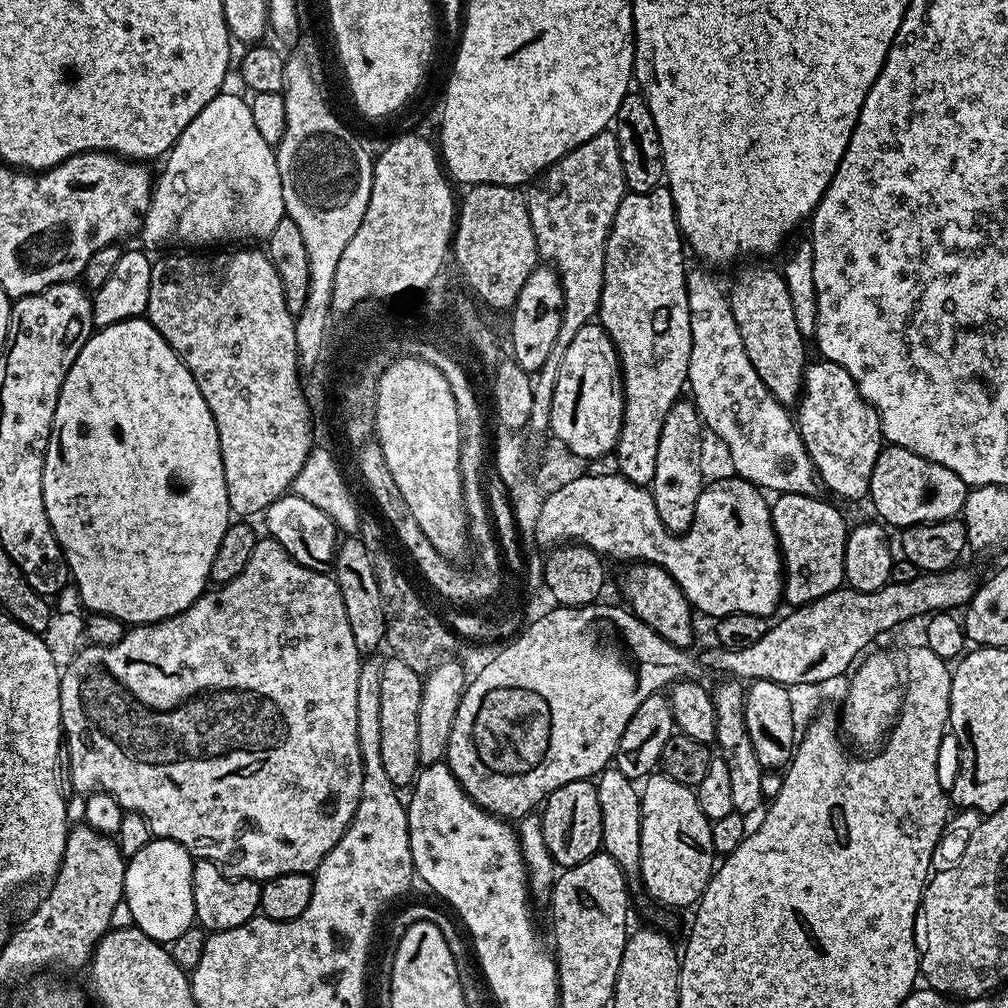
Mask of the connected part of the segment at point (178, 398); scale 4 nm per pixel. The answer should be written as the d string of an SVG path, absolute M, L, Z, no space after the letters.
M137 318L96 328L86 346L82 346L78 358L74 358L74 366L70 366L62 382L58 406L54 410L52 439L44 455L42 494L52 533L60 543L71 579L80 591L83 607L88 608L89 613L113 616L125 626L157 624L159 620L177 616L186 610L209 587L214 554L218 554L218 542L222 542L222 534L226 534L230 523L218 426L214 422L214 414L210 414L210 406L206 406L206 398L202 398L202 390L198 390L198 382L194 382L194 374L190 374L184 360L178 358L176 351L169 346L166 338L162 338L162 334L158 334L158 330L154 330L148 319Z

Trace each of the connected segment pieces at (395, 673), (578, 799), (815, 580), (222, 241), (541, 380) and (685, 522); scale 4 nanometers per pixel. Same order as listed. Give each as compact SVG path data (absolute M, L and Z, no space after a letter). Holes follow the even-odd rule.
M399 658L384 660L382 670L382 706L378 710L382 722L382 767L390 782L397 789L404 790L416 779L421 764L418 758L418 714L419 704L423 700L424 680ZM405 787L405 788L404 788Z
M591 779L566 782L548 796L539 813L542 838L546 838L546 850L561 869L578 866L602 848L602 810L598 806L598 794Z
M786 493L777 495L770 504L784 570L782 596L792 606L814 602L845 583L844 555L850 524L844 521L843 514L834 505L825 500L819 496Z
M229 90L221 91L220 95L212 99L205 108L198 114L198 118L194 118L194 122L190 122L190 126L186 126L186 130L182 130L182 134L174 142L174 146L166 154L163 161L164 169L161 170L160 176L154 182L152 191L152 204L148 207L148 213L144 215L144 223L142 225L142 237L144 236L143 247L148 250L152 248L164 248L167 244L185 244L188 250L204 250L207 244L220 244L216 246L236 246L241 242L256 242L252 240L267 241L268 235L274 230L274 226L278 226L278 222L285 219L284 203L282 202L282 178L278 178L278 162L276 161L276 149L273 145L266 142L266 138L262 138L262 134L258 134L258 126L254 126L254 114L252 113L251 103L247 99L243 100L240 96L235 96Z
M605 130L594 134L590 142L582 142L574 150L570 150L559 160L544 169L527 189L528 209L530 210L530 226L534 230L536 251L544 256L549 265L555 268L562 286L562 326L558 326L558 338L554 338L554 350L550 350L550 358L542 362L540 369L534 373L532 381L533 397L544 396L544 404L554 402L554 386L558 382L558 370L562 366L562 358L570 342L574 342L574 334L582 330L582 326L593 323L600 310L602 282L604 281L604 263L606 262L606 242L610 234L610 226L614 222L614 214L622 202L626 185L622 174L622 154L618 154L618 138L615 131Z
M681 398L674 406L670 406L670 414L666 414L666 422L662 422L662 438L658 438L658 458L650 491L658 518L662 518L673 534L687 532L694 522L694 510L706 486L700 459L703 436L699 410L691 399Z

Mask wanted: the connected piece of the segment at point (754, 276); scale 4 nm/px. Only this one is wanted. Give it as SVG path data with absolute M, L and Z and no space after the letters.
M750 264L734 278L728 290L728 302L739 326L746 354L756 368L760 380L783 406L793 407L803 393L806 338L795 324L794 306L781 271L768 266Z

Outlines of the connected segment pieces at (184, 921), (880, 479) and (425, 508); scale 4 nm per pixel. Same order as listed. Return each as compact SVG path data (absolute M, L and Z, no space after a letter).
M153 838L138 854L127 857L124 869L124 899L123 903L128 904L128 912L132 915L131 923L143 930L151 940L170 942L178 938L186 929L193 927L196 920L194 910L194 894L192 893L192 865L194 857L173 840L161 840Z
M881 447L878 462L874 462L874 474L870 474L868 496L885 525L893 524L896 530L903 530L912 524L929 524L939 520L959 517L970 488L938 462L930 462L905 448Z
M401 355L401 360L393 359L378 382L374 401L376 423L374 436L380 445L386 466L394 478L394 486L402 490L414 522L430 538L430 546L443 556L457 558L470 548L468 538L468 511L464 508L462 478L460 477L460 423L458 406L454 394L450 394L450 384L442 372L434 366L419 360L416 356Z

